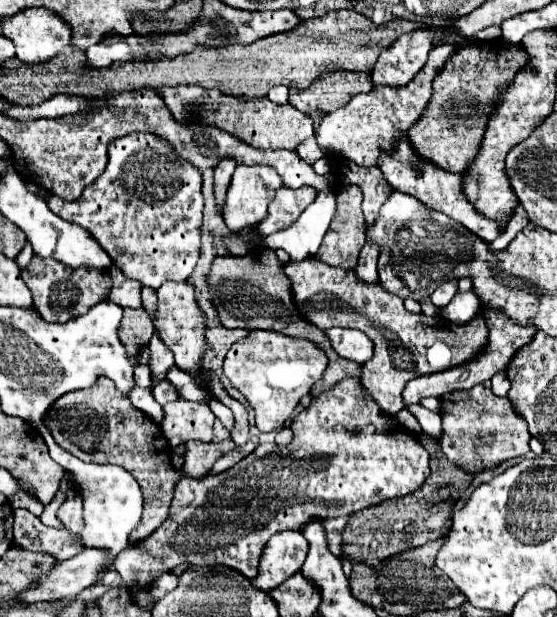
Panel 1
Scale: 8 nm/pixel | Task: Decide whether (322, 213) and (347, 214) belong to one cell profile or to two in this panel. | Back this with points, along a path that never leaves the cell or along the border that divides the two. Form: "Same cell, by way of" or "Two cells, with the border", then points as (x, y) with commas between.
Two cells, with the border (314, 257), (318, 248), (322, 245), (334, 214), (337, 212), (337, 198), (332, 188)

